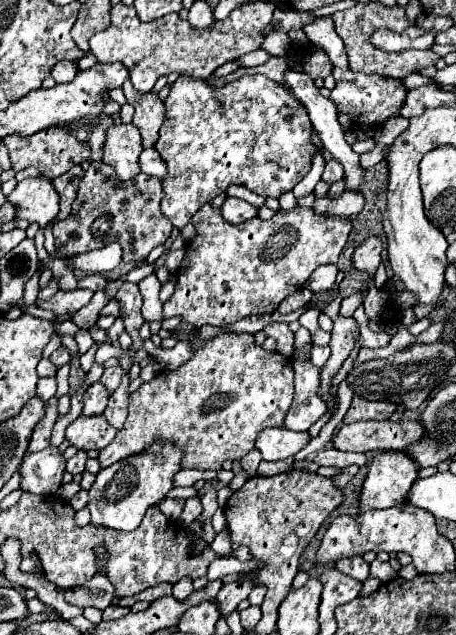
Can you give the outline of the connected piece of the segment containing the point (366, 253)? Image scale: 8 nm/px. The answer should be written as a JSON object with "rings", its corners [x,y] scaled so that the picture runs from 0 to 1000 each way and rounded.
{"rings":[[[811,370],[794,386],[781,389],[781,395],[772,402],[776,420],[789,424],[789,427],[798,427],[798,430],[807,430],[807,436],[811,436],[811,458],[820,458],[820,443],[816,439],[820,439],[820,430],[825,430],[825,424],[833,417],[838,386],[842,386],[838,373]]]}

